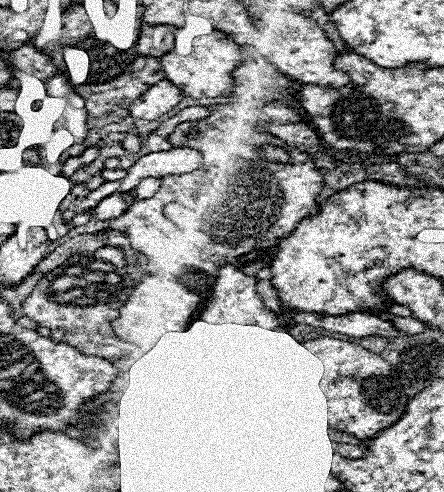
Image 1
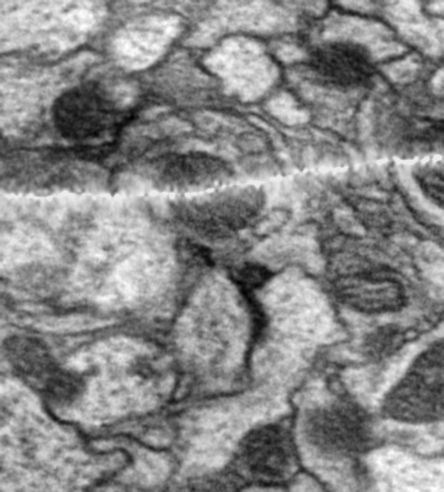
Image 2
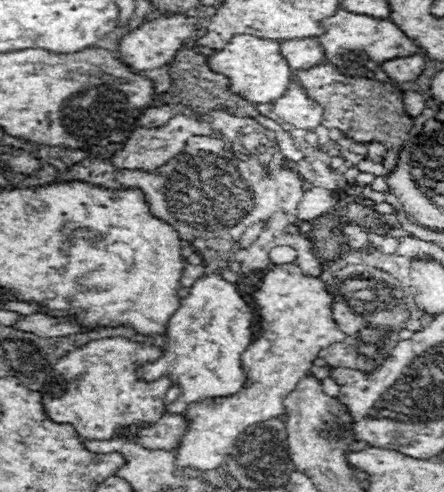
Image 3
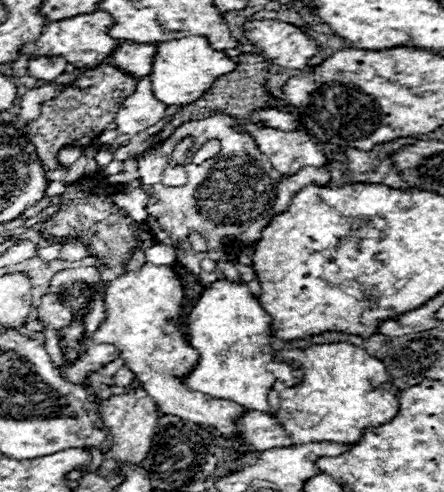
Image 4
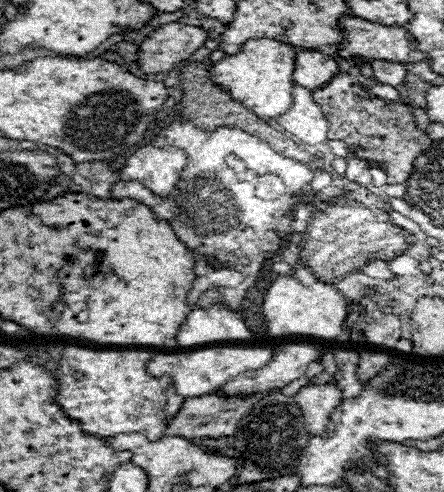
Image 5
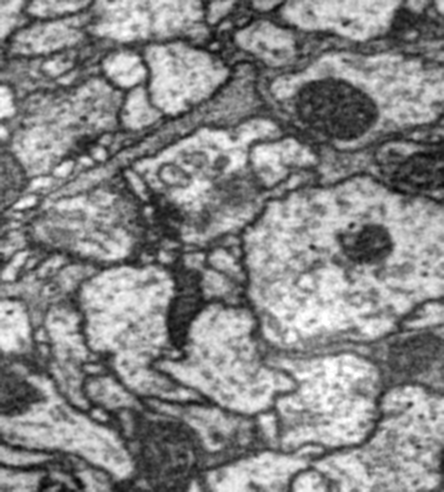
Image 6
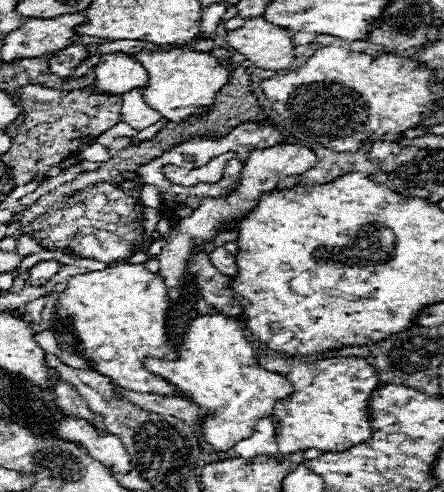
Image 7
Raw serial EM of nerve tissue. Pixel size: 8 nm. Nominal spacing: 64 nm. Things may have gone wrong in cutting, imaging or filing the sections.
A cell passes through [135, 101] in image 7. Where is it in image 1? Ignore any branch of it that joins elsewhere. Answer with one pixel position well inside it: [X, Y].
[162, 97]

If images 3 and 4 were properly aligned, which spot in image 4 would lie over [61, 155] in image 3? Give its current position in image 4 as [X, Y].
[382, 155]

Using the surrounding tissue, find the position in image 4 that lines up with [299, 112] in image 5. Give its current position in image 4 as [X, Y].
[143, 105]

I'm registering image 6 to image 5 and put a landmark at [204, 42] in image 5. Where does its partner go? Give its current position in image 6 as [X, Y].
[239, 38]

